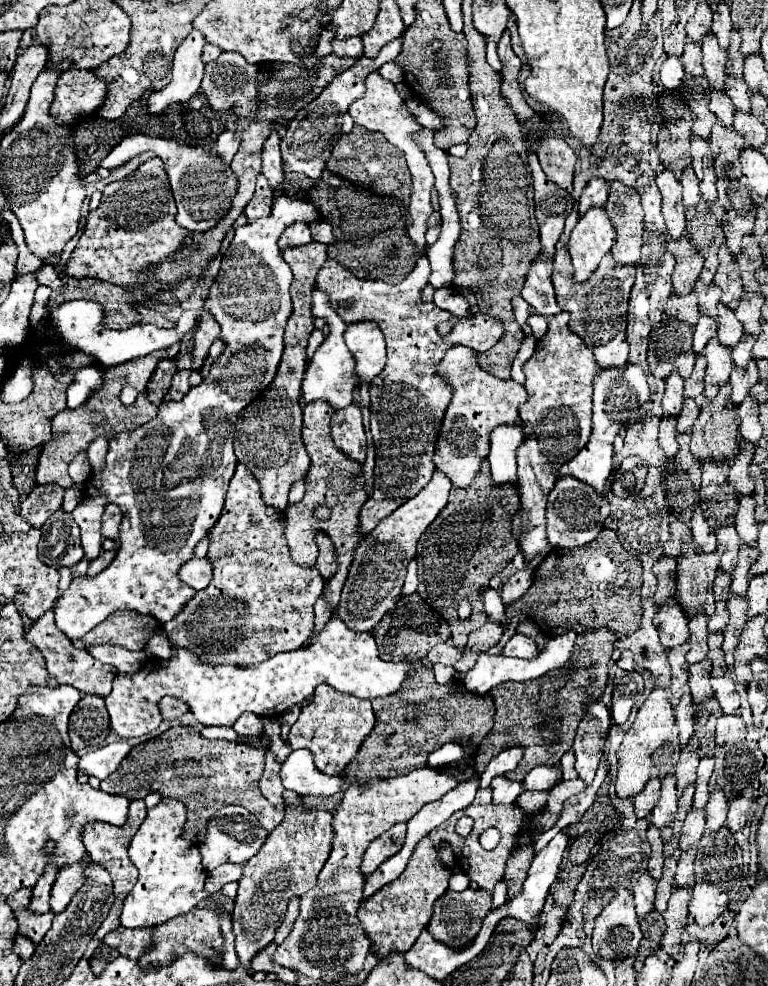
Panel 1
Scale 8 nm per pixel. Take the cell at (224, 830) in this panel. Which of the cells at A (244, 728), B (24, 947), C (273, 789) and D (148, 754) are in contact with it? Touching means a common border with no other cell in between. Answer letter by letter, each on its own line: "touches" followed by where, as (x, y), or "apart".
A: apart
B: apart
C: apart
D: touches (236, 804)

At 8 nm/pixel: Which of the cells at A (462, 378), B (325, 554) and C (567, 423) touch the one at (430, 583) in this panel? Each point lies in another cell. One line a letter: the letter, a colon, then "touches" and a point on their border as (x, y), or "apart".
A: touches (472, 479)
B: apart
C: touches (512, 517)

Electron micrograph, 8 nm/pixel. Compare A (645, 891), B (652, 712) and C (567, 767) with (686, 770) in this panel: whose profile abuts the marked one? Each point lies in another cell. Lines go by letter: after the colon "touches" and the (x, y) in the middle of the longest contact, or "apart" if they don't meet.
A: apart
B: touches (678, 760)
C: apart

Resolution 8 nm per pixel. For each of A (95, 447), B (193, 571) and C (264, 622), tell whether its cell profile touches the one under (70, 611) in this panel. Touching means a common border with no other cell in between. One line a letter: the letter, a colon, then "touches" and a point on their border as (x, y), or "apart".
A: touches (104, 458)
B: touches (180, 577)
C: touches (224, 499)

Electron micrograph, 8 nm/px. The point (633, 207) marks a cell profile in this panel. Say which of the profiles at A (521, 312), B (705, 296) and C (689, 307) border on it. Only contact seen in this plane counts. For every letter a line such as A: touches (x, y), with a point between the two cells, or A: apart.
A: apart
B: apart
C: apart

